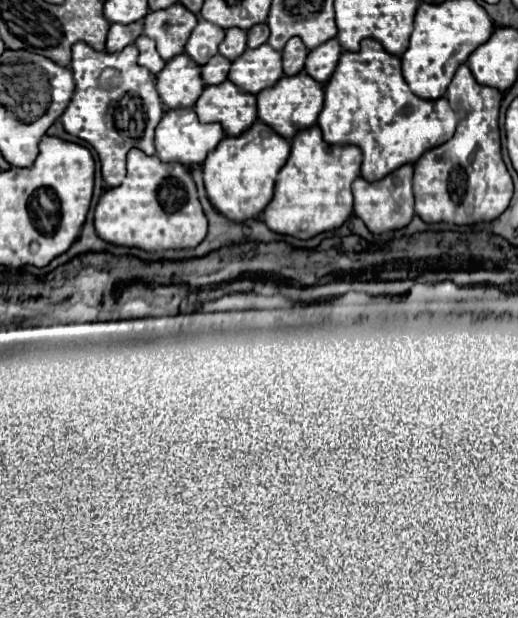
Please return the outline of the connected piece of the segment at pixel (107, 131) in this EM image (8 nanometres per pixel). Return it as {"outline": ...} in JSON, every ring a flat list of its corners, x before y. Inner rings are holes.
{"outline":[[78,41,72,47,72,73,76,91,60,119,70,135,80,137,96,149,102,163,102,177,110,187,118,187,126,177,126,153,132,147,142,149,146,155,154,155,154,129,164,115,164,105,156,91,156,77,146,67,140,67,136,59,136,45,128,45,118,53,94,51,84,41],[126,93,136,93,142,99,142,107,138,117,134,117,134,129,126,125,124,131,120,131,116,127,114,111]]}

